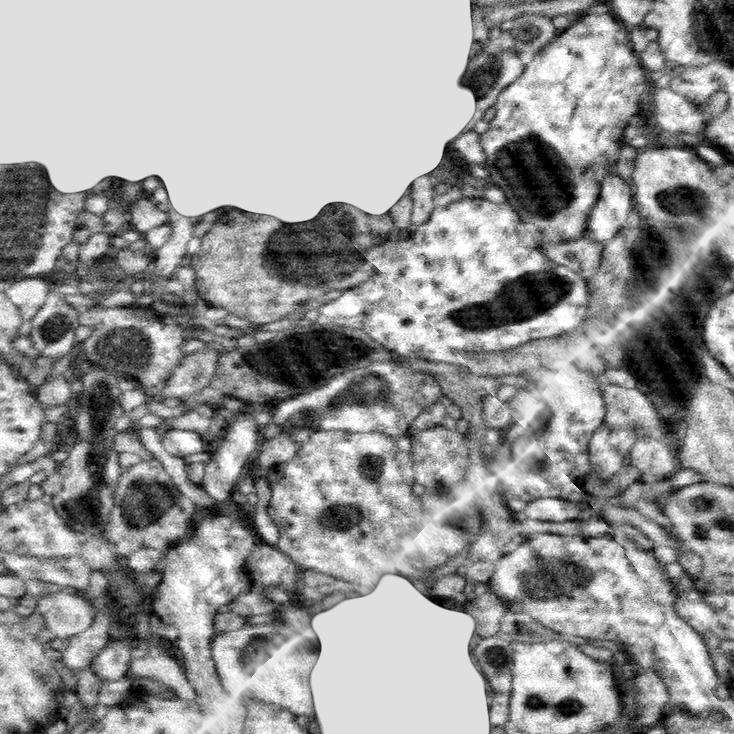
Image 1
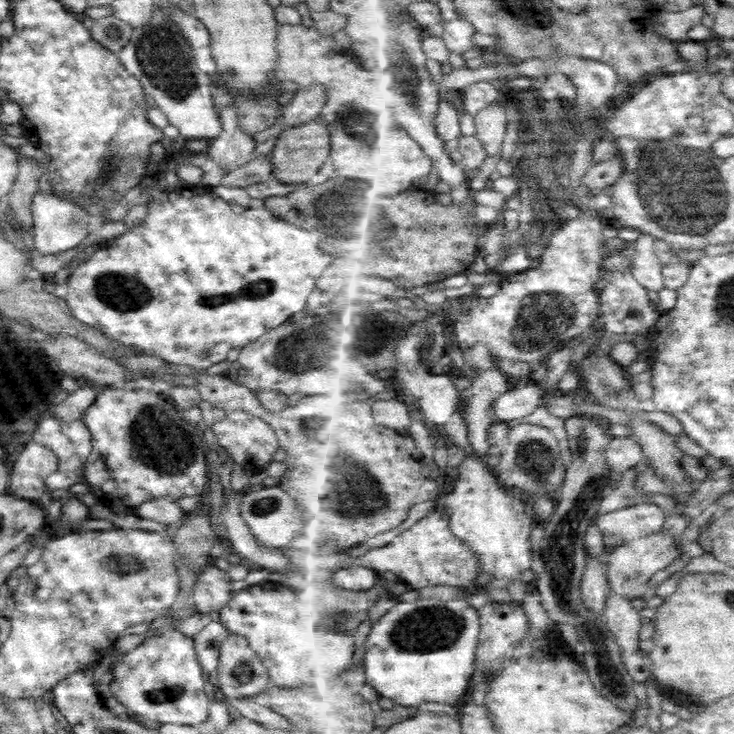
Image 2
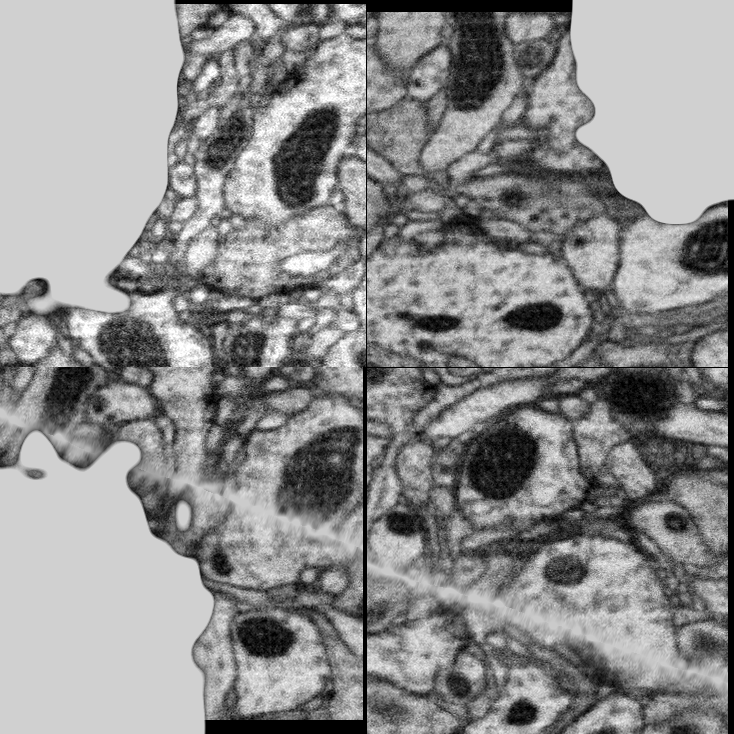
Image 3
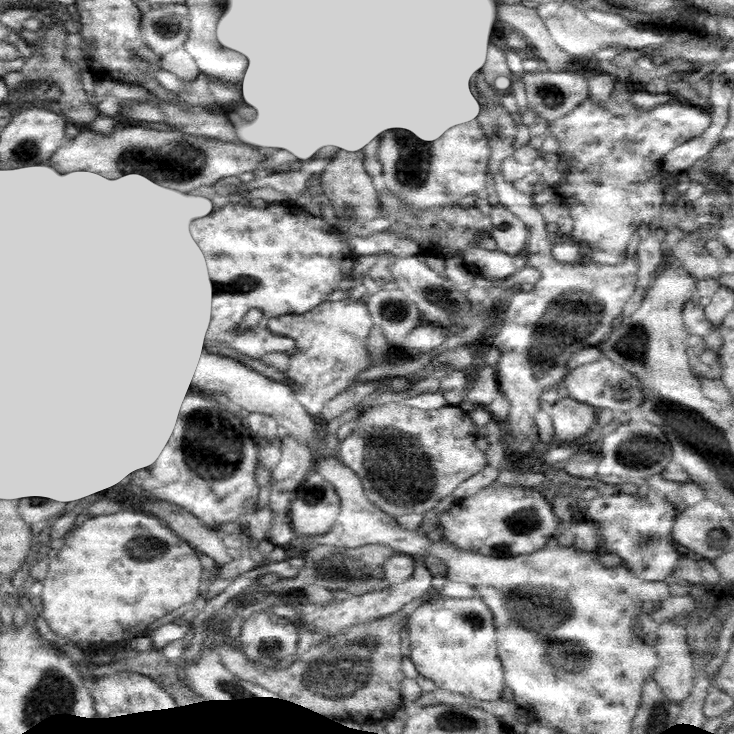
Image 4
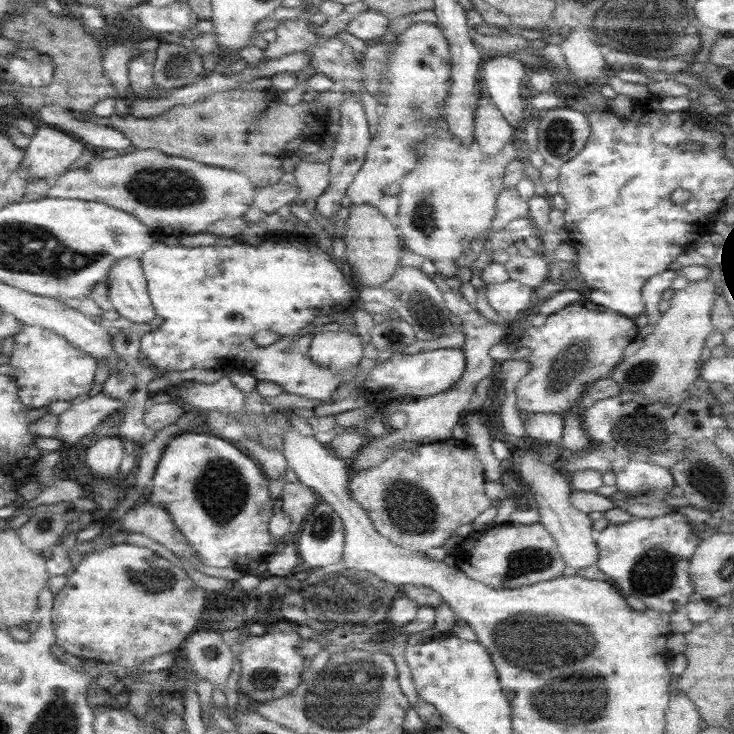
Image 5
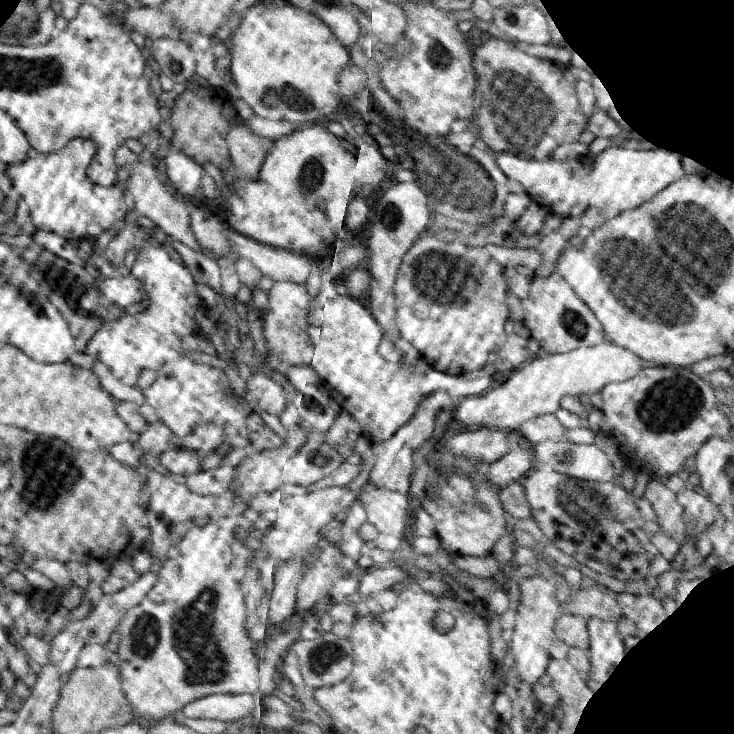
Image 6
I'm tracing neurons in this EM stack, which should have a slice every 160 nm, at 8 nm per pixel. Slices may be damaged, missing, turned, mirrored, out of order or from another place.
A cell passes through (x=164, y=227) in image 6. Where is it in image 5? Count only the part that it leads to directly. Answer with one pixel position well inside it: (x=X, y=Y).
(x=77, y=422)

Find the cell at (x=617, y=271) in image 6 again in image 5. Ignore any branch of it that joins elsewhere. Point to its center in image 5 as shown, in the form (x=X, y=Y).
(x=586, y=679)

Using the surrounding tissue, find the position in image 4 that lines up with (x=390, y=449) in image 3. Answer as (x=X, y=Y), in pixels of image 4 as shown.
(x=320, y=420)

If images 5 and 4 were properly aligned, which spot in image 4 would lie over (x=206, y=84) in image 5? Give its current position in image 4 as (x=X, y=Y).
(x=191, y=55)

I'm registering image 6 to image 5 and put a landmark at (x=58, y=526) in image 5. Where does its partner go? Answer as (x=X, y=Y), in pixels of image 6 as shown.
(x=185, y=76)

